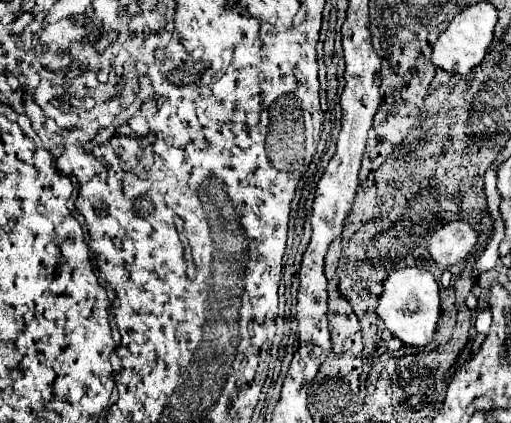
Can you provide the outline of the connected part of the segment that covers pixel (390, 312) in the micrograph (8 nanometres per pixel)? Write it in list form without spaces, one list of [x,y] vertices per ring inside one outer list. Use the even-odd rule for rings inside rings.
[[[418,267],[398,269],[388,275],[384,281],[384,291],[380,295],[380,307],[376,309],[378,317],[384,321],[388,331],[406,345],[422,347],[426,345],[434,331],[440,317],[440,299],[438,299],[438,283],[434,281],[432,273]]]

